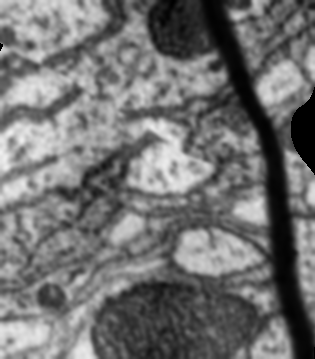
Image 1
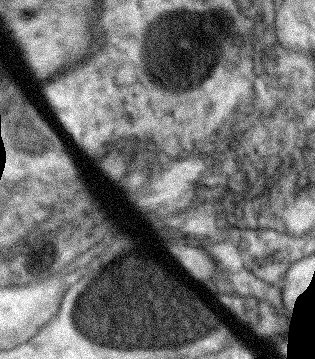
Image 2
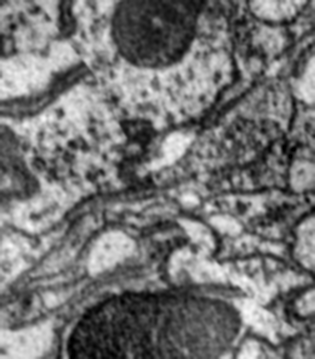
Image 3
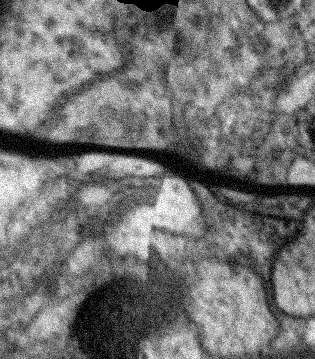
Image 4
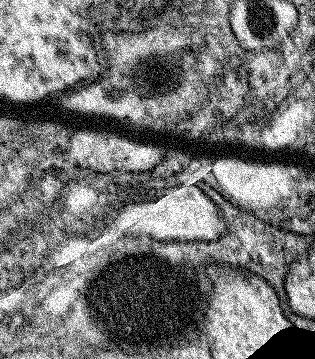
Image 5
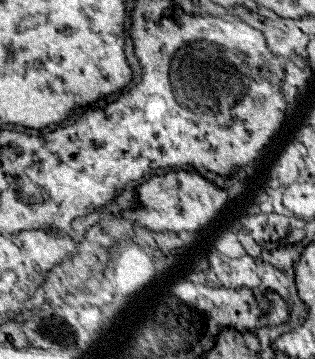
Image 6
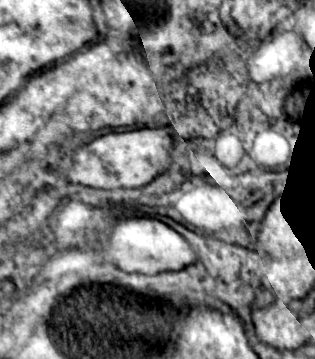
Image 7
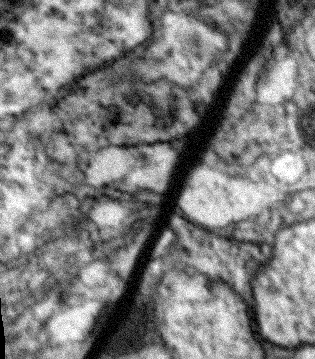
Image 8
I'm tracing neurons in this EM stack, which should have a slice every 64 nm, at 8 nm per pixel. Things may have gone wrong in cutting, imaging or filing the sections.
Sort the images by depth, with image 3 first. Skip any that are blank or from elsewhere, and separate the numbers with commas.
3, 2, 6, 1, 7, 5, 4, 8

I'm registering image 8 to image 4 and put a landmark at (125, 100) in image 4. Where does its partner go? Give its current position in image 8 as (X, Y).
(151, 83)

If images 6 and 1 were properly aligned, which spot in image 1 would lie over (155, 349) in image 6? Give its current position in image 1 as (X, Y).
(228, 349)

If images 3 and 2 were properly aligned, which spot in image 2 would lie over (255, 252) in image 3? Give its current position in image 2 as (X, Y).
(250, 292)

